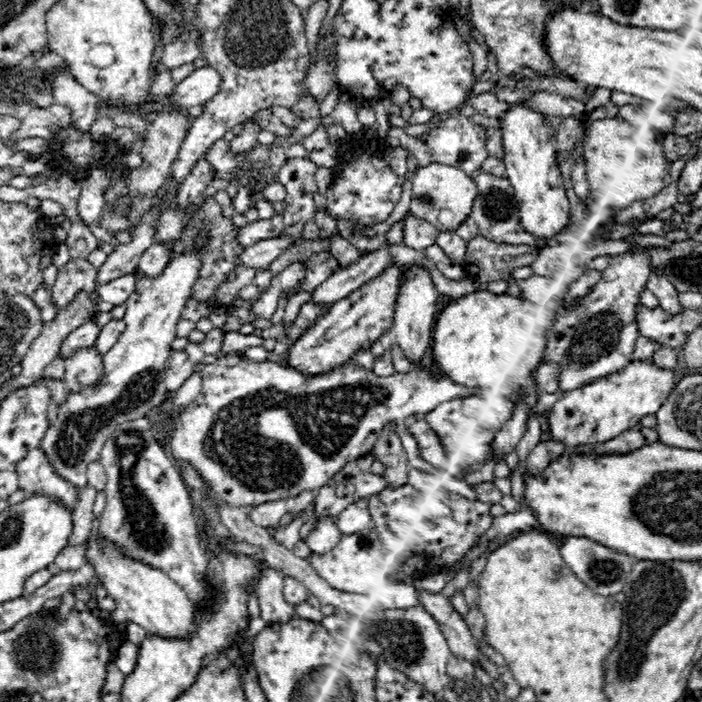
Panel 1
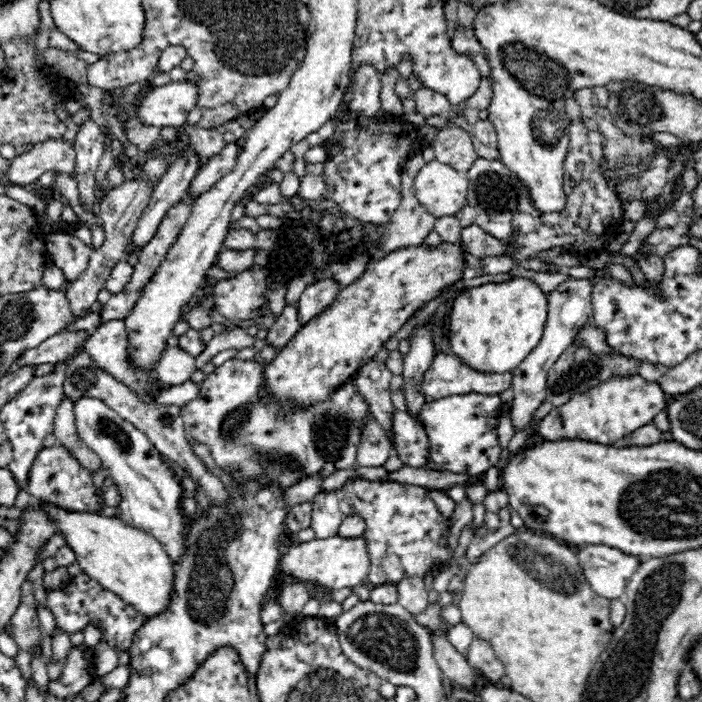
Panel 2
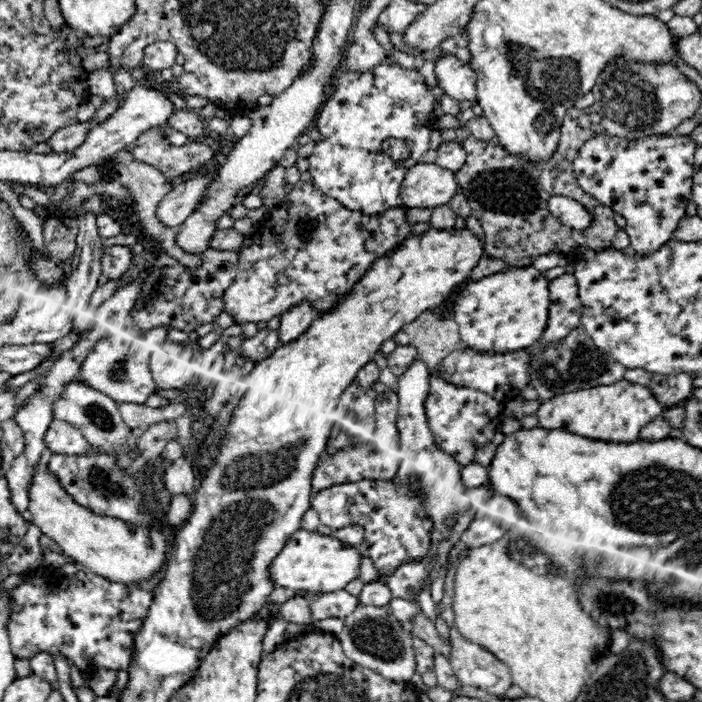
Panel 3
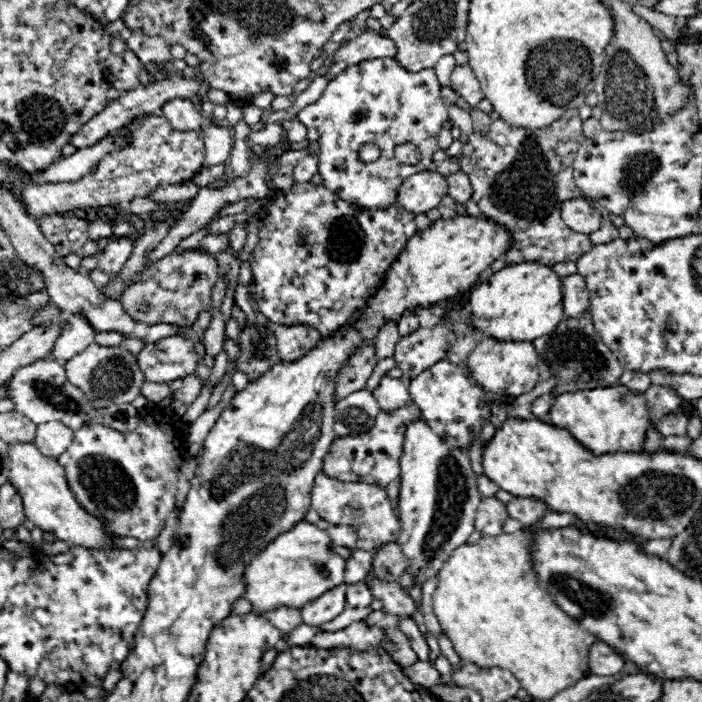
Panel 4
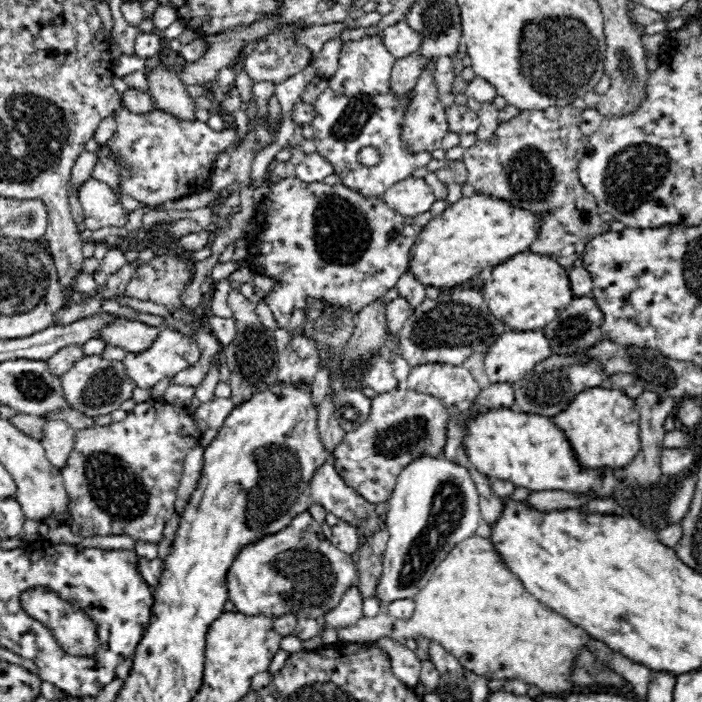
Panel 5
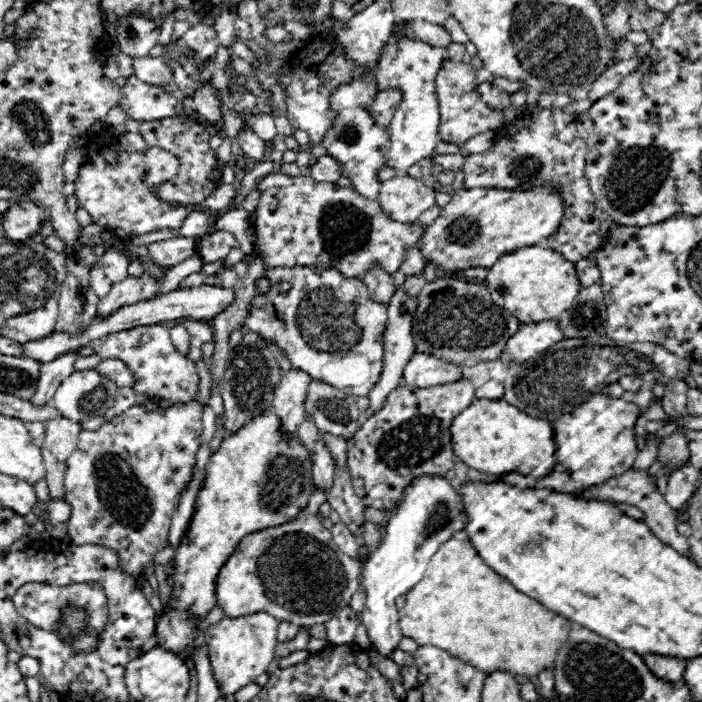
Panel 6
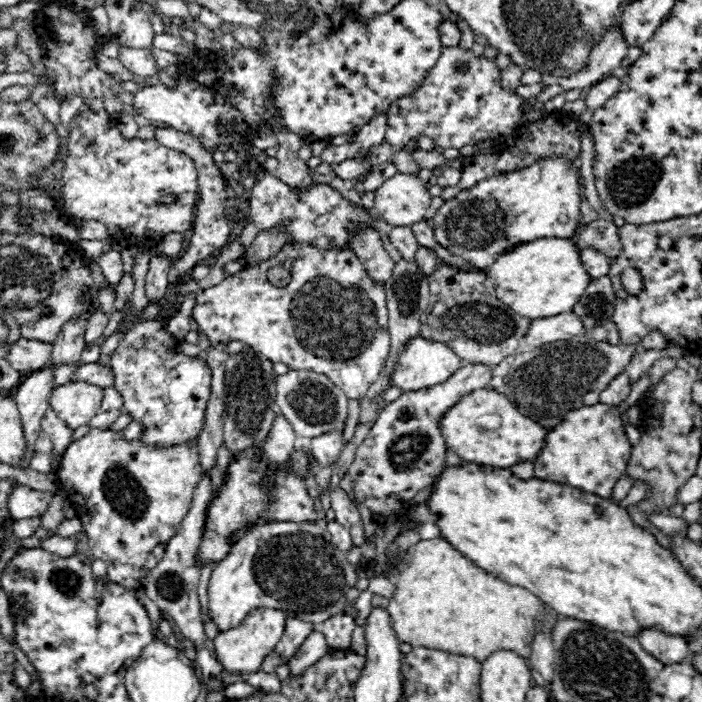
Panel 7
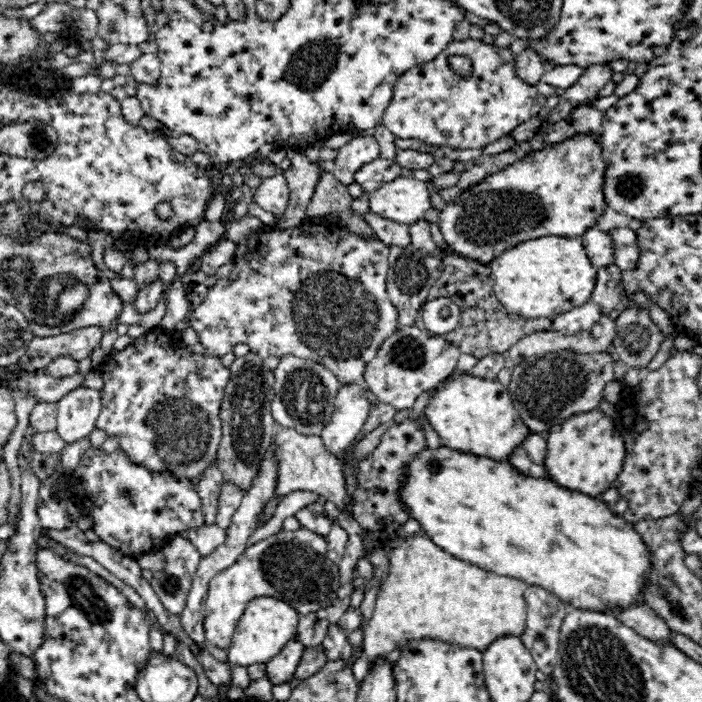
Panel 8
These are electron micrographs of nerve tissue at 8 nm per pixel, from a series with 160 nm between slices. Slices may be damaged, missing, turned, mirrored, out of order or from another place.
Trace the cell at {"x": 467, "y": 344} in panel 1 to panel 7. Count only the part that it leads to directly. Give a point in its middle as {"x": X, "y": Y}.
{"x": 546, "y": 278}

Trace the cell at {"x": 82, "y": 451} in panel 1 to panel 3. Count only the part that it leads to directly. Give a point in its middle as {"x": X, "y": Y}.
{"x": 274, "y": 129}

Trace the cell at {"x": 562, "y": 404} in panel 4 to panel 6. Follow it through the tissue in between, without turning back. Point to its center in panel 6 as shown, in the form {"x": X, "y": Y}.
{"x": 599, "y": 441}

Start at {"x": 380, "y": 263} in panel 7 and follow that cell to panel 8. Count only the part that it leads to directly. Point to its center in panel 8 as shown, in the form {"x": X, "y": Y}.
{"x": 330, "y": 198}

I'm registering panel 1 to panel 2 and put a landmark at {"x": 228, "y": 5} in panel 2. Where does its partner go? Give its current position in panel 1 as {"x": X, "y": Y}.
{"x": 226, "y": 8}

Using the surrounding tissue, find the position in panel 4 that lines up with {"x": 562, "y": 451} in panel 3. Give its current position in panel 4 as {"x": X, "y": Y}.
{"x": 566, "y": 453}

